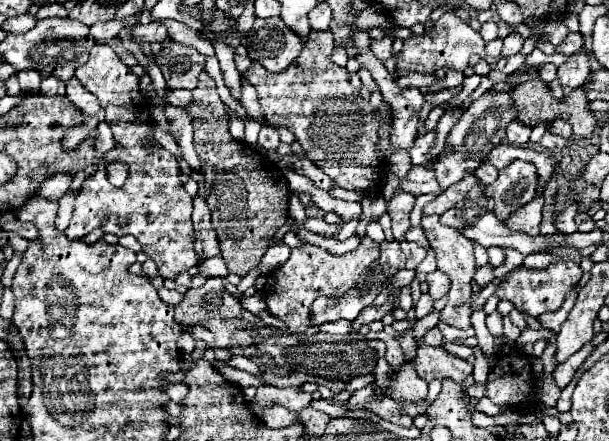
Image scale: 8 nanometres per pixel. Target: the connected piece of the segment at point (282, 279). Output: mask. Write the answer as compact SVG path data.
M368 236L360 240L358 248L343 256L333 256L327 250L307 242L303 242L297 248L291 248L291 258L285 264L281 264L279 270L271 272L269 278L275 278L275 280L269 284L269 288L265 288L265 302L267 302L269 314L283 320L289 332L293 334L307 332L311 328L313 300L319 296L327 296L327 298L343 296L349 288L355 286L362 270L367 269L367 263L371 261L370 254L372 254L372 263L377 260L380 244Z

